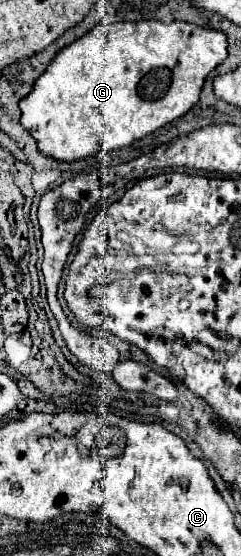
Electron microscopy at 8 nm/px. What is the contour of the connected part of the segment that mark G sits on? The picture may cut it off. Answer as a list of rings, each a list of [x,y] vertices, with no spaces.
[[[155,20],[97,24],[91,32],[63,48],[37,78],[33,90],[19,100],[21,126],[35,138],[41,154],[61,162],[75,162],[101,150],[119,150],[185,116],[197,104],[207,74],[225,58],[225,34],[197,24],[163,24]]]

